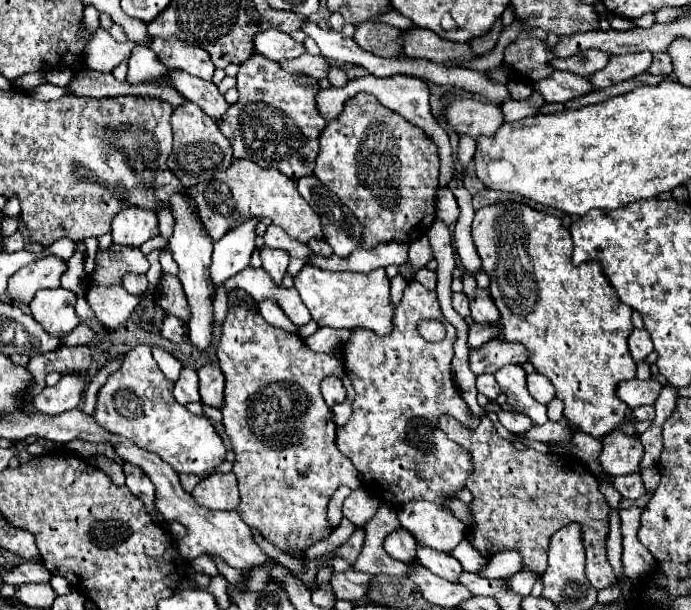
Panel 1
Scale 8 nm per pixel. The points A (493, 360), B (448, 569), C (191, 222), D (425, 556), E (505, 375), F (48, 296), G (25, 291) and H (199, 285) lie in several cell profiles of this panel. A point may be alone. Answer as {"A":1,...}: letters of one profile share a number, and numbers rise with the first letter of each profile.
{"A":1,"B":2,"C":3,"D":2,"E":4,"F":5,"G":6,"H":3}

